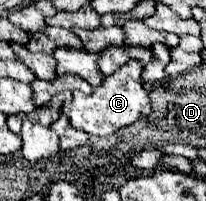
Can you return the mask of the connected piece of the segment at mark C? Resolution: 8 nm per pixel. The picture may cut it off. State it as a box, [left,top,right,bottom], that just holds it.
[63,61,151,135]

